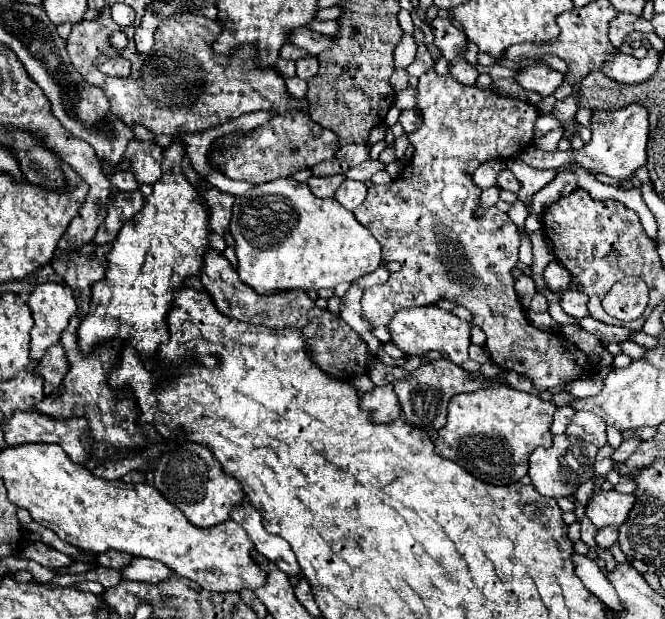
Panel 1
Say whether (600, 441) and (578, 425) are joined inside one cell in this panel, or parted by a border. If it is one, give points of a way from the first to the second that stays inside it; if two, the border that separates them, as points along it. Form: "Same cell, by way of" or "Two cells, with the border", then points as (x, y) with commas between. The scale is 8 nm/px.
Same cell, by way of (596, 429)

